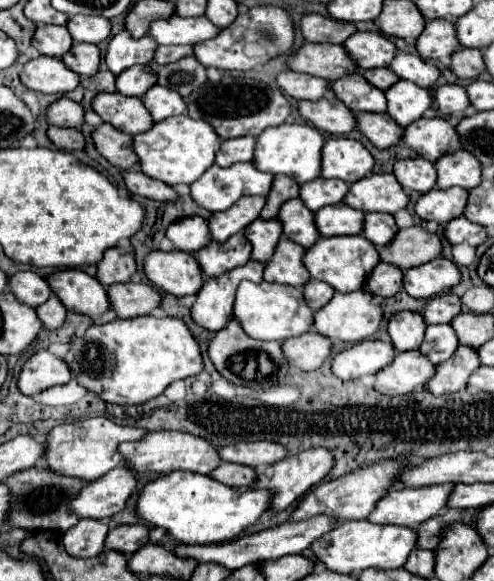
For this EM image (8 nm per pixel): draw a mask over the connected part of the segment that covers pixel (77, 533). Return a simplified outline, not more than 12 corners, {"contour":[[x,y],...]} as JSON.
{"contour":[[82,518],[64,534],[76,558],[102,554],[108,526]]}

